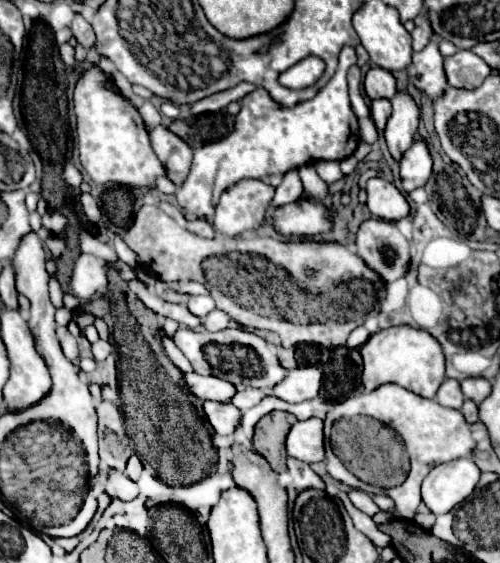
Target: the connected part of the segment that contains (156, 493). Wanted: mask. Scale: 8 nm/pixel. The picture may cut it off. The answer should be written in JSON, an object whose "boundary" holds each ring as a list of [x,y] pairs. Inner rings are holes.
{"boundary":[[[221,456],[217,462],[217,470],[197,484],[171,488],[171,486],[155,480],[149,486],[151,488],[151,496],[149,496],[151,504],[181,504],[189,512],[193,512],[201,524],[205,524],[209,510],[219,500],[219,492],[233,486],[231,470],[233,470],[231,458]]]}

